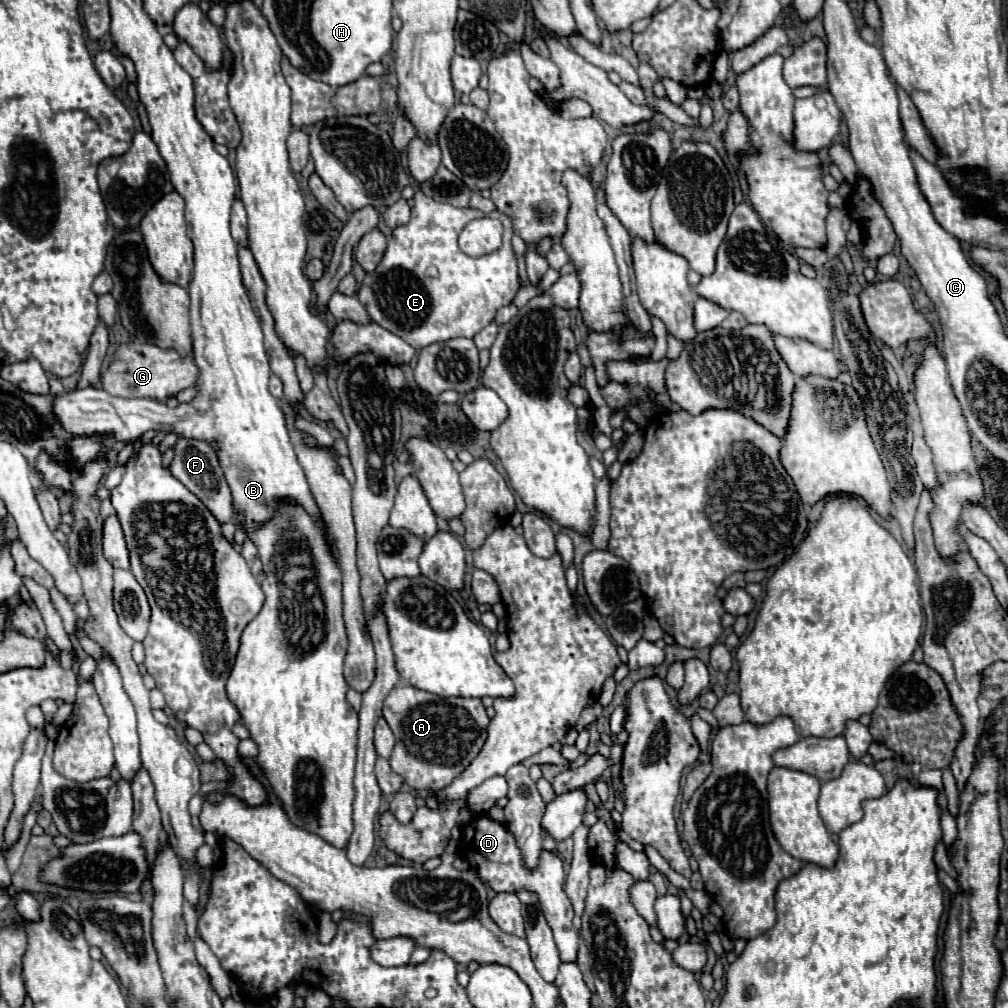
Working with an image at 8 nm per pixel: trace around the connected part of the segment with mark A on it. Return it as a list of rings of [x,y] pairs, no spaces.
[[[395,686],[395,690],[387,694],[383,702],[383,718],[387,720],[397,738],[397,744],[389,758],[391,770],[399,774],[411,788],[429,790],[433,794],[443,790],[443,786],[449,786],[455,780],[455,774],[459,774],[459,770],[465,770],[471,764],[475,754],[479,754],[481,746],[485,744],[489,726],[485,706],[479,698],[443,698],[413,686]]]

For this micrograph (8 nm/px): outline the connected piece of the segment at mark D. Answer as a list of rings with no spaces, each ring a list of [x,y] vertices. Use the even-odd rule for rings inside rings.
[[[481,814],[473,818],[469,824],[461,826],[461,846],[459,856],[469,862],[469,866],[475,870],[477,878],[481,882],[487,882],[495,892],[519,892],[529,890],[537,894],[539,904],[543,908],[543,914],[553,930],[559,956],[563,962],[575,962],[577,960],[577,946],[579,946],[579,934],[573,928],[573,906],[563,890],[565,884],[565,872],[563,862],[557,852],[543,850],[539,856],[539,862],[535,868],[527,868],[523,862],[523,854],[515,842],[515,836],[509,832],[509,828],[501,822],[491,820],[487,814]]]

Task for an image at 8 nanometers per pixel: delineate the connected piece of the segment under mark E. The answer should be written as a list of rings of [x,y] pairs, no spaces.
[[[421,190],[415,192],[413,200],[415,200],[415,206],[411,208],[409,224],[393,230],[393,238],[387,244],[381,264],[375,268],[375,272],[365,276],[365,280],[357,292],[357,298],[365,306],[369,318],[373,322],[377,322],[385,330],[397,334],[399,338],[409,342],[415,350],[425,348],[435,342],[459,338],[459,336],[473,338],[479,330],[483,330],[495,318],[495,312],[501,306],[511,304],[511,300],[515,298],[515,294],[521,286],[515,252],[511,248],[511,236],[513,236],[511,220],[501,212],[487,214],[491,218],[501,220],[501,224],[505,228],[503,246],[495,254],[489,254],[483,258],[471,258],[459,250],[459,244],[457,244],[459,230],[463,230],[463,226],[467,222],[471,222],[475,218],[483,218],[485,214],[481,210],[473,210],[473,208],[455,208],[451,204],[435,202],[433,198],[427,198]]]

